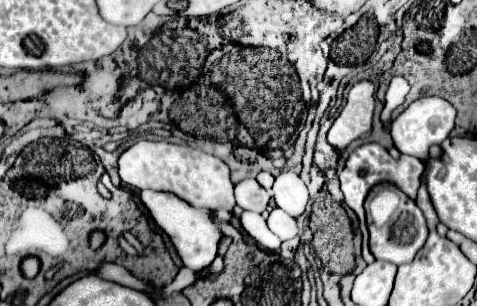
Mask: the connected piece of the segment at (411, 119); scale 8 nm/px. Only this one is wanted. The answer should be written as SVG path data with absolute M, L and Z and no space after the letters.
M429 95L421 97L417 101L413 101L405 111L401 111L399 117L395 117L391 121L393 143L399 149L399 153L413 155L427 165L429 163L429 147L441 145L443 139L449 137L449 133L455 127L455 117L457 117L457 111L449 101L445 101L441 97L429 97Z

